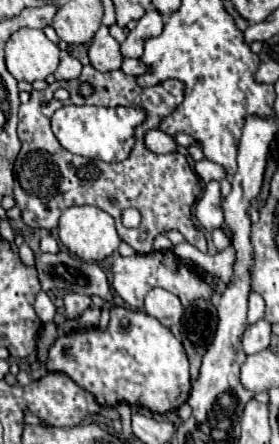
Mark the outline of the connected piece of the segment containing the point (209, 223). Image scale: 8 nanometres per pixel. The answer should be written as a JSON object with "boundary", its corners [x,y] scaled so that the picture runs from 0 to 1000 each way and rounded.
{"boundary":[[[749,410],[699,459],[699,486],[735,518],[763,518],[799,509],[799,473],[792,473],[792,437],[785,410]]]}

